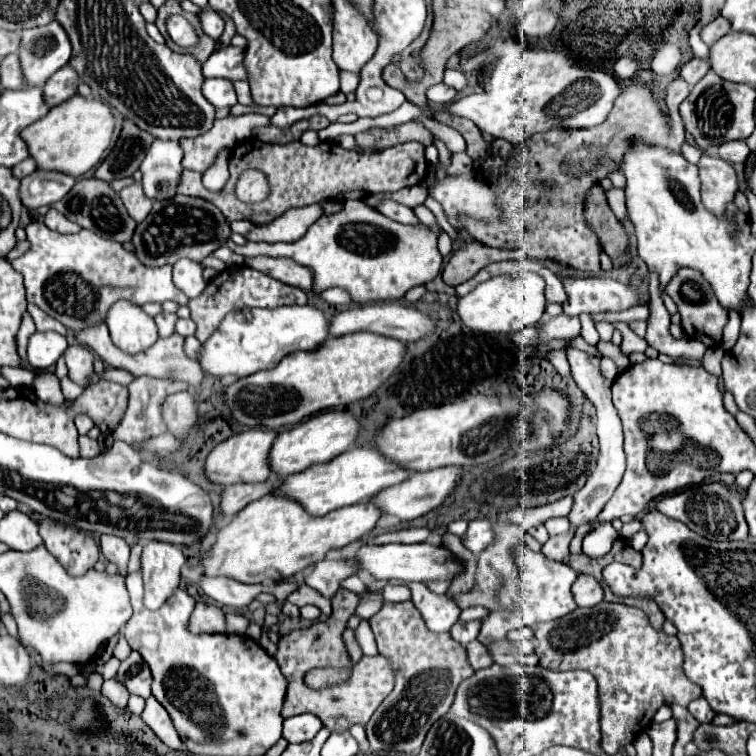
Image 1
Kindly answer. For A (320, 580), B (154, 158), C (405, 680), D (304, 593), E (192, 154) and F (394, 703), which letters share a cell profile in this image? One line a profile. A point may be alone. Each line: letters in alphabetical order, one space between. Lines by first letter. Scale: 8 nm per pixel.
A
B
C F
D
E

